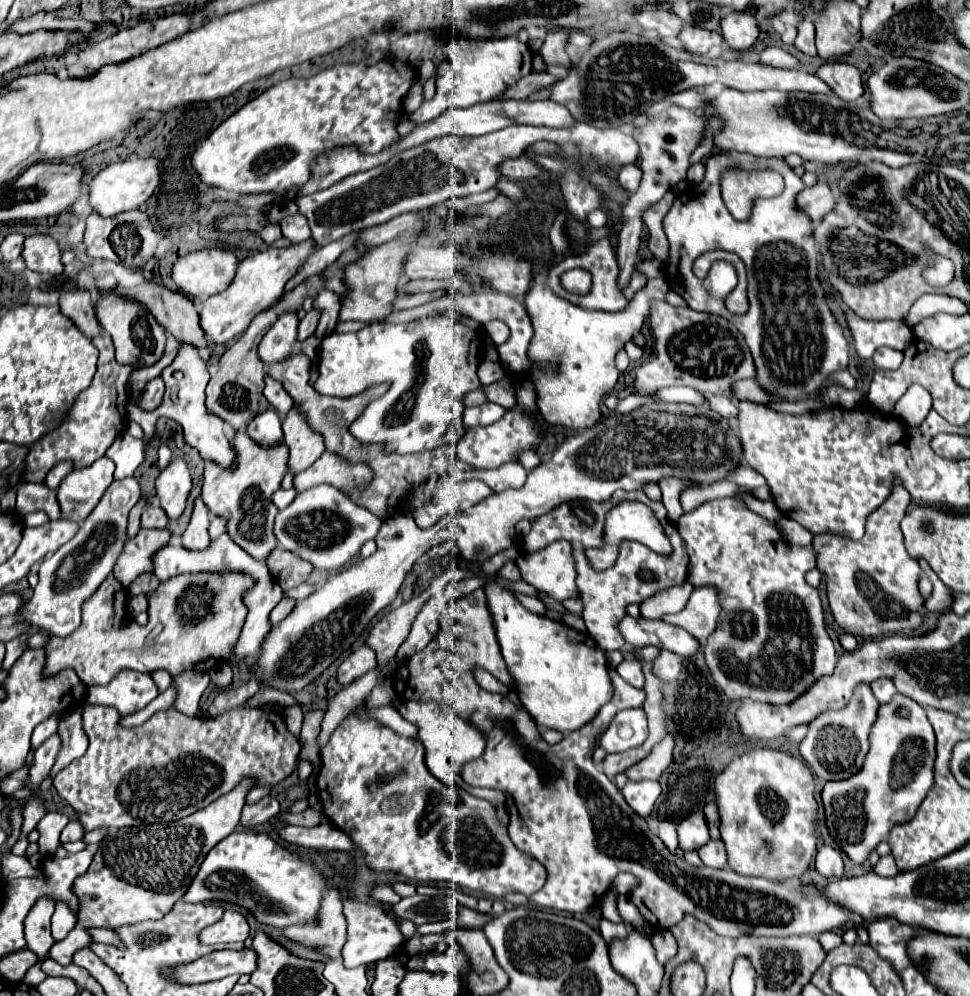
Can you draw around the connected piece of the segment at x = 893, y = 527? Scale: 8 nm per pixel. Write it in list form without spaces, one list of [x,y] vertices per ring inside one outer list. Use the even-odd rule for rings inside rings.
[[[900,479],[894,481],[892,495],[868,517],[866,533],[862,539],[848,543],[848,539],[838,539],[832,535],[818,535],[814,537],[814,551],[816,551],[816,567],[826,575],[828,585],[828,601],[832,615],[836,623],[852,635],[888,635],[902,631],[906,627],[918,629],[922,625],[922,609],[924,599],[918,593],[918,579],[922,577],[922,571],[918,567],[918,561],[912,559],[904,547],[904,539],[900,533],[900,521],[906,513],[906,507],[910,505],[910,495],[906,487],[900,483]]]

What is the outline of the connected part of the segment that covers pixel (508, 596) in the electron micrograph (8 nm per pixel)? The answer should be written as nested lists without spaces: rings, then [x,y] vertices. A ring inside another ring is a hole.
[[[488,583],[484,591],[498,645],[508,673],[514,679],[514,687],[506,689],[516,691],[520,703],[532,715],[538,729],[570,733],[590,723],[600,707],[614,697],[608,659],[598,643],[588,633],[580,633],[562,621],[530,613],[506,587],[500,587],[498,583]]]

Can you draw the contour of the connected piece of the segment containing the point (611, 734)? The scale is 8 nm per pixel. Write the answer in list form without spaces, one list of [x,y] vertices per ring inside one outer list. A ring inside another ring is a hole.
[[[644,709],[620,711],[600,739],[606,753],[620,753],[640,747],[648,737],[648,721]]]

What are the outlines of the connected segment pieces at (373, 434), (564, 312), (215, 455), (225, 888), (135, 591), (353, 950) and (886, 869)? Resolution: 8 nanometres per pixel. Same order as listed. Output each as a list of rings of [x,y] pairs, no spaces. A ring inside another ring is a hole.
[[[432,317],[400,325],[368,325],[356,333],[324,337],[318,353],[320,377],[312,386],[322,395],[350,397],[368,389],[374,383],[390,381],[392,383],[390,391],[382,395],[376,403],[370,403],[366,407],[366,417],[360,417],[360,423],[352,423],[348,427],[358,441],[388,443],[390,449],[396,449],[400,453],[426,451],[438,445],[456,445],[460,437],[466,433],[462,425],[464,397],[480,387],[480,379],[476,375],[476,369],[482,359],[480,349],[482,349],[480,333],[460,325],[458,317]]]
[[[546,265],[542,273],[536,275],[532,289],[524,301],[530,315],[534,337],[528,347],[528,357],[536,367],[554,365],[554,373],[538,371],[538,411],[552,425],[562,425],[568,429],[590,429],[602,417],[600,401],[610,393],[618,381],[618,369],[614,365],[614,355],[624,347],[628,339],[640,333],[640,325],[648,317],[648,307],[652,299],[664,299],[668,291],[666,279],[650,279],[648,285],[634,295],[624,311],[590,311],[582,309],[562,297],[558,297],[546,283],[550,267]]]
[[[180,345],[178,347],[178,357],[174,359],[174,363],[170,367],[166,367],[162,371],[162,379],[166,383],[166,391],[164,391],[162,405],[158,409],[154,409],[154,411],[160,411],[158,419],[160,417],[174,419],[176,423],[180,423],[184,427],[186,443],[192,445],[194,449],[198,449],[204,459],[212,459],[212,461],[220,463],[222,467],[230,467],[236,459],[236,451],[234,451],[234,447],[230,445],[230,441],[224,433],[224,419],[220,419],[218,415],[212,415],[206,409],[206,385],[208,385],[210,373],[208,373],[206,361],[200,357],[200,353],[190,345]],[[172,413],[180,415],[180,417],[170,417]]]
[[[236,831],[210,849],[182,899],[188,903],[214,899],[238,903],[250,909],[260,923],[286,929],[288,925],[310,921],[316,915],[322,891],[324,879],[310,863],[282,849],[280,843],[264,833]]]
[[[142,573],[140,577],[136,577],[132,581],[132,585],[128,587],[128,591],[132,595],[148,595],[152,593],[156,587],[160,585],[160,579],[154,575],[154,573]]]
[[[346,899],[344,915],[348,921],[348,939],[342,949],[346,967],[358,967],[358,965],[364,965],[370,961],[380,961],[380,959],[388,959],[388,957],[396,955],[398,947],[402,945],[402,933],[400,933],[396,921],[392,919],[392,915],[386,915],[386,911],[380,905],[376,905],[374,901],[360,903],[354,899]]]
[[[892,855],[882,857],[882,859],[878,861],[878,865],[874,867],[874,871],[876,871],[878,875],[882,875],[882,877],[894,877],[894,875],[898,873],[898,867],[896,867],[894,857],[892,857]]]

